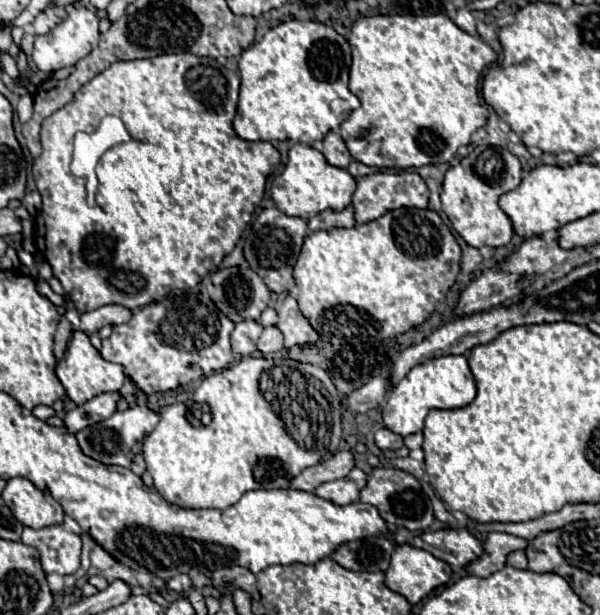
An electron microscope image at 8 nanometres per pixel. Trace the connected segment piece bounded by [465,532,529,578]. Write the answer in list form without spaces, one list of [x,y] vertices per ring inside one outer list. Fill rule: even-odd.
[[[491,532],[483,540],[483,554],[479,558],[475,558],[475,562],[469,562],[465,566],[465,570],[473,576],[487,578],[505,566],[509,552],[525,550],[527,544],[529,542],[525,538],[505,534],[505,532]]]

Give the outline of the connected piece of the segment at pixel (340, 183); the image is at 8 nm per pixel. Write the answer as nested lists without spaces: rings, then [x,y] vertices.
[[[293,144],[289,148],[289,160],[285,164],[285,170],[271,182],[271,198],[275,206],[287,216],[299,216],[305,220],[327,208],[333,208],[337,212],[343,210],[345,206],[349,206],[353,192],[355,178],[347,170],[331,166],[319,150],[305,144]]]

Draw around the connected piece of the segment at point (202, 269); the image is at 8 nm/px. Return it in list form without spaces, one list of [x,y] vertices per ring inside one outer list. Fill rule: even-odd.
[[[189,52],[161,54],[145,60],[113,62],[87,82],[85,90],[79,90],[67,106],[43,120],[43,152],[33,162],[33,178],[43,198],[45,258],[53,264],[53,276],[61,282],[65,298],[75,304],[77,312],[83,314],[105,304],[121,304],[135,310],[161,300],[171,290],[193,288],[209,272],[217,270],[221,260],[235,248],[263,198],[267,176],[279,164],[279,152],[269,142],[249,144],[235,134],[231,122],[237,110],[237,96],[239,76],[215,58],[201,58]],[[163,128],[171,128],[169,144],[163,144]],[[77,130],[91,134],[75,134]],[[73,136],[75,150],[71,160]],[[137,172],[143,172],[139,180]],[[119,178],[135,180],[135,186],[111,190]]]

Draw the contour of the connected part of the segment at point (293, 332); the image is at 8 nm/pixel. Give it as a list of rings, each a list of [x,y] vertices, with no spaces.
[[[297,308],[281,310],[277,326],[285,336],[285,348],[291,348],[295,344],[313,344],[319,338],[307,318]]]

